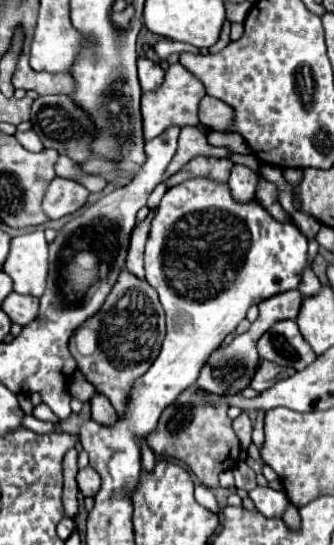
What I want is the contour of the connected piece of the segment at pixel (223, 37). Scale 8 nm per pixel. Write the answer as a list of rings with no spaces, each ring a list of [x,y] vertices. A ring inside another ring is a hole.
[[[226,20],[226,22],[224,22],[224,28],[222,28],[222,32],[220,32],[218,42],[216,42],[216,44],[214,44],[214,46],[212,46],[208,52],[210,52],[210,54],[220,52],[220,50],[222,50],[222,48],[224,48],[228,42],[230,42],[230,22]]]

